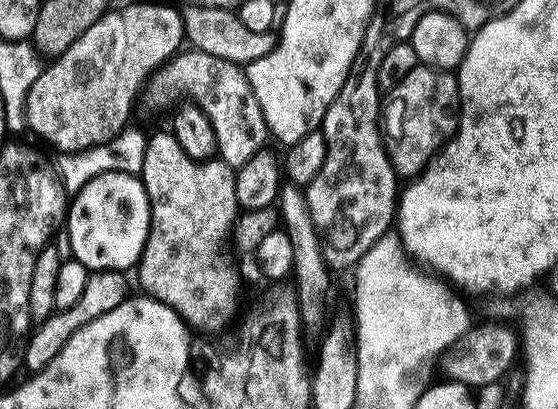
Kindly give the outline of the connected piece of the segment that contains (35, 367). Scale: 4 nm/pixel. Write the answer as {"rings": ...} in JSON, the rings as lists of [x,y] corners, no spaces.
{"rings":[[[95,270],[88,276],[88,284],[84,284],[84,293],[80,300],[72,304],[72,308],[55,310],[53,316],[48,320],[37,323],[36,329],[29,335],[28,341],[24,346],[24,366],[27,371],[37,372],[43,370],[48,363],[72,340],[72,336],[80,328],[87,326],[92,320],[112,312],[120,303],[125,302],[128,297],[126,291],[127,275],[120,270]]]}

